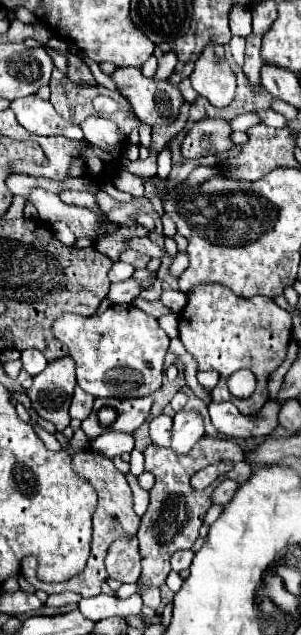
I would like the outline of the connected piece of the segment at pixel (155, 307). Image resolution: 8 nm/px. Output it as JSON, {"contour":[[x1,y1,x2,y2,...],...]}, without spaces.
{"contour":[[142,296,134,298,134,302,132,302,132,304,134,304,136,308,140,308,140,310,144,310,146,314,154,316,154,318,158,318,158,316,162,316,162,314,168,314,168,312,170,312,166,306,162,306,162,302,148,302,148,300,144,300]]}

